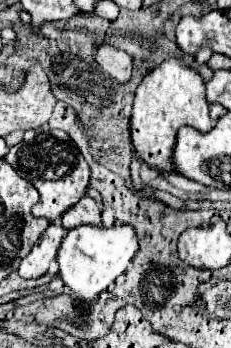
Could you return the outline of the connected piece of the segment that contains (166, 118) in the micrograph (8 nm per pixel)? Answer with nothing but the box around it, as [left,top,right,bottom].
[130,58,212,172]

